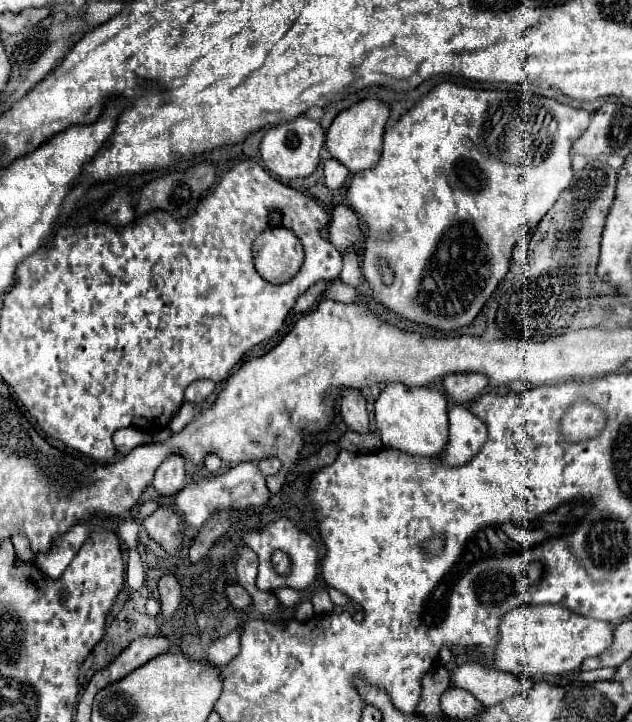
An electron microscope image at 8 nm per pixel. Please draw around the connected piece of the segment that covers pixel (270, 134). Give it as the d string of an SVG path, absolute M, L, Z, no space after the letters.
M300 115L284 125L270 127L260 143L260 157L264 165L282 179L296 179L296 177L308 177L318 161L320 161L320 149L324 147L324 129L318 121L308 119L306 115Z

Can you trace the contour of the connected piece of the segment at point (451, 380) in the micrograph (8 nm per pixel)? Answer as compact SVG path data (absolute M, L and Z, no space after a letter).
M454 373L444 377L444 391L456 403L474 401L484 391L486 385L488 379L480 373Z

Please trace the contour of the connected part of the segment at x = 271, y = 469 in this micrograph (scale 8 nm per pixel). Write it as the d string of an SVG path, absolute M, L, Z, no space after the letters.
M276 457L260 459L260 463L258 463L258 469L260 469L260 473L264 473L266 477L270 477L270 475L276 475L276 473L280 471L280 467L282 467L282 463L280 463Z

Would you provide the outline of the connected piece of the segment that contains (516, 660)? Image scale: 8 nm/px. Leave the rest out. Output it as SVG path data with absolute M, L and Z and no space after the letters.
M518 605L500 621L500 643L494 667L514 675L564 675L578 671L586 657L604 653L612 645L612 625L582 617L560 605Z

